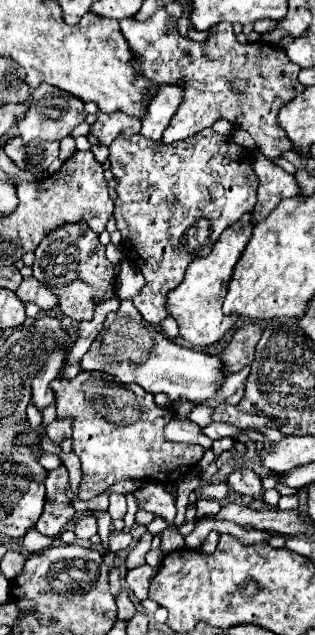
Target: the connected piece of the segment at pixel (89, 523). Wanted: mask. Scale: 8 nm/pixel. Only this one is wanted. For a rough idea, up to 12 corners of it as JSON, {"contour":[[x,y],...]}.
{"contour":[[85,514],[75,522],[79,540],[89,540],[97,532],[97,518]]}

